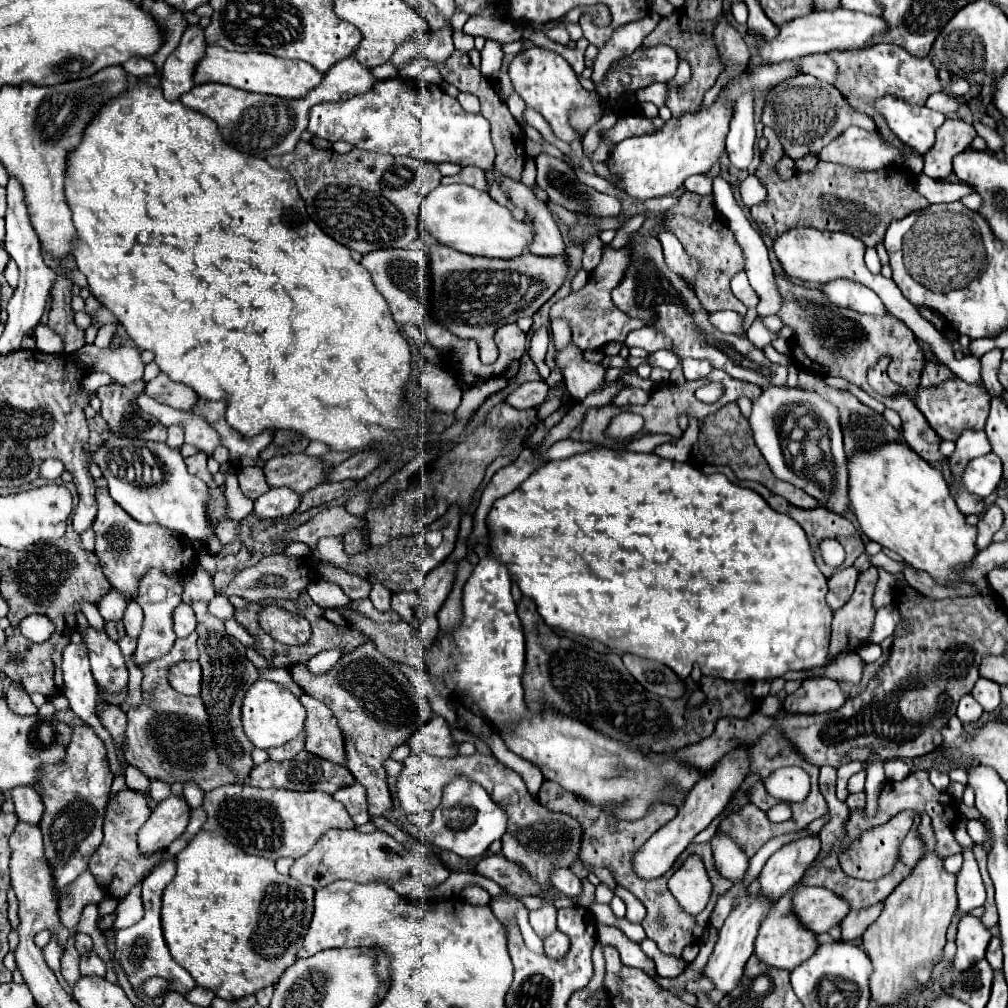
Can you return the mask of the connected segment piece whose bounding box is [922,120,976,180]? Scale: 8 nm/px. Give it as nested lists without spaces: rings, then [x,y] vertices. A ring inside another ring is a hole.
[[[946,120],[938,132],[936,142],[924,156],[924,174],[942,180],[953,172],[952,158],[966,150],[976,136],[974,126],[966,124],[964,120]]]

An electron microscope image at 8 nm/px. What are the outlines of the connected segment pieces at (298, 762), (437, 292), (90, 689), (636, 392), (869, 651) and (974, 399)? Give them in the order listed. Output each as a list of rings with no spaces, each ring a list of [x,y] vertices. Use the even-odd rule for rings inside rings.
[[[300,752],[294,760],[286,760],[286,762],[274,762],[274,760],[266,760],[260,766],[254,766],[250,772],[250,784],[258,786],[258,788],[286,788],[286,790],[320,790],[326,794],[334,794],[340,786],[346,788],[350,784],[354,784],[354,776],[352,772],[342,766],[338,768],[336,764],[322,760],[318,756],[312,756],[308,752]],[[338,770],[342,774],[338,774]]]
[[[438,242],[430,246],[428,256],[432,272],[432,318],[458,338],[478,340],[480,360],[484,360],[484,364],[494,362],[498,354],[492,340],[494,332],[504,324],[536,314],[538,308],[562,286],[568,272],[566,256],[548,258],[528,252],[514,260],[486,260],[454,252],[454,248],[446,248]]]
[[[70,642],[64,648],[64,662],[62,662],[62,672],[64,672],[64,696],[70,702],[70,710],[86,724],[90,724],[98,736],[104,740],[106,748],[108,748],[108,760],[110,760],[110,770],[112,774],[118,772],[118,758],[114,754],[114,744],[112,738],[108,734],[108,730],[102,726],[102,722],[96,718],[96,704],[98,704],[98,688],[96,688],[96,680],[90,672],[90,664],[88,664],[88,652],[86,652],[86,644],[74,644]]]
[[[626,386],[626,388],[622,388],[622,390],[612,398],[612,402],[610,402],[610,404],[614,404],[614,406],[646,404],[646,402],[648,402],[648,398],[650,398],[650,394],[648,394],[648,392],[644,392],[644,390],[640,390],[640,388]]]
[[[870,643],[860,648],[859,656],[865,663],[871,663],[877,660],[883,653],[879,644]]]
[[[952,378],[952,380],[946,380],[936,386],[922,386],[920,384],[914,392],[900,386],[898,394],[910,396],[910,400],[916,404],[916,408],[924,414],[924,418],[932,426],[932,430],[938,436],[942,436],[944,440],[952,440],[952,442],[956,442],[956,438],[966,428],[978,428],[978,430],[984,428],[984,422],[990,412],[990,400],[992,400],[992,396],[984,390],[982,384],[968,384],[960,378]]]

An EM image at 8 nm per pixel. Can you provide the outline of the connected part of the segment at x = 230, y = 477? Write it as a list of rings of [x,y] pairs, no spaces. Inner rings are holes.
[[[225,474],[225,477],[225,497],[228,504],[230,518],[239,522],[252,512],[253,501],[243,495],[236,474]]]

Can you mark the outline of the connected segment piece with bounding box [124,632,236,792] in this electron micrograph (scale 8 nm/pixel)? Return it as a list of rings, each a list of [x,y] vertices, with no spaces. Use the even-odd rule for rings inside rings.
[[[192,632],[184,640],[176,640],[172,650],[166,656],[142,666],[142,672],[144,672],[142,698],[144,700],[138,708],[128,712],[124,752],[126,752],[128,764],[138,766],[148,778],[160,778],[170,784],[174,780],[178,782],[194,780],[200,784],[204,792],[208,792],[216,786],[232,784],[236,778],[226,766],[220,766],[218,762],[212,734],[208,730],[208,714],[202,700],[196,696],[178,694],[168,684],[168,678],[166,678],[168,668],[172,664],[182,662],[182,660],[198,660],[196,640],[198,640],[198,634]]]

